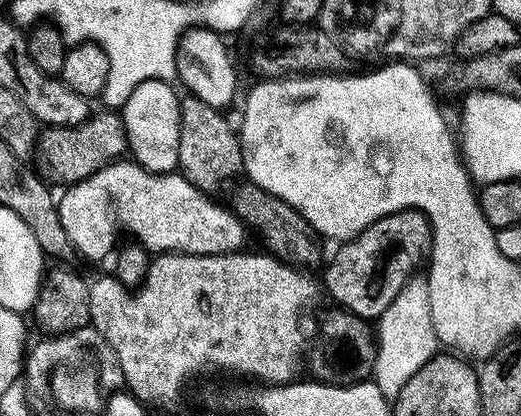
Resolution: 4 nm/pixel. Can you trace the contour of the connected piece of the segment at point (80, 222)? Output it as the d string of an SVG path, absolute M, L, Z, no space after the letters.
M119 159L97 169L91 177L75 181L65 192L57 198L64 235L68 235L71 250L90 261L100 260L115 248L118 221L126 229L146 229L144 244L158 255L171 251L209 257L214 253L237 253L248 236L238 216L188 183L181 172L150 173L133 159Z

